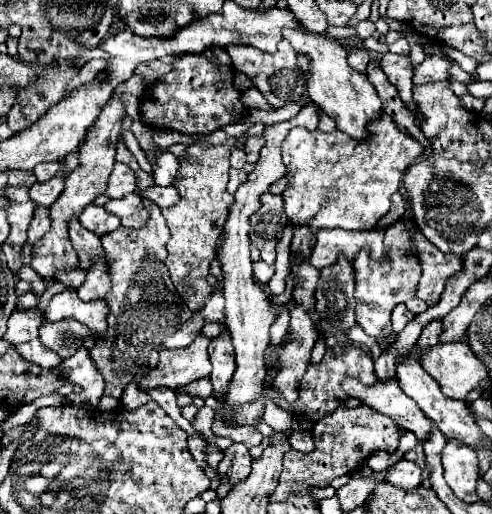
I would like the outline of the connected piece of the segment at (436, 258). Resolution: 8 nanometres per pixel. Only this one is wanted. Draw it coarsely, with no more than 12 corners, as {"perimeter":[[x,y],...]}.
{"perimeter":[[420,232],[422,278],[416,296],[428,306],[440,300],[446,280],[462,270],[462,258],[440,252]]}

